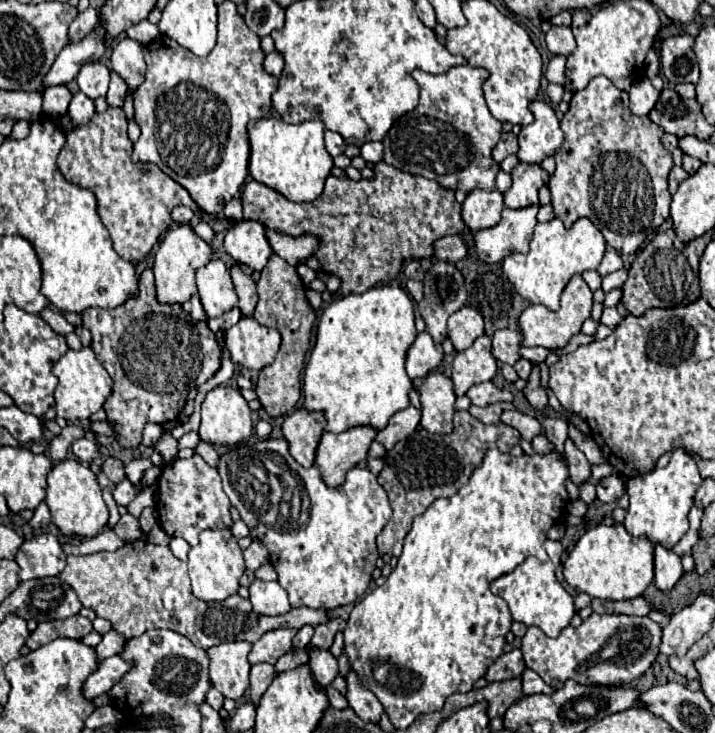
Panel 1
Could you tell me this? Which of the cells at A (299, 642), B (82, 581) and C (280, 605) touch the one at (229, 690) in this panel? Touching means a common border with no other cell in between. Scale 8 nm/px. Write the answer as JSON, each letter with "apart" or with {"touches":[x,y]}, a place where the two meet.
{"A":"apart","B":{"touches":[230,641]},"C":"apart"}

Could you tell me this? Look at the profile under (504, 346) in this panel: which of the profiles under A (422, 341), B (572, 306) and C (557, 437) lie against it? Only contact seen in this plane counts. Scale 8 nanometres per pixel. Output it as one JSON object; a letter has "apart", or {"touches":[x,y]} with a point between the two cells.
{"A":"apart","B":{"touches":[522,337]},"C":"apart"}

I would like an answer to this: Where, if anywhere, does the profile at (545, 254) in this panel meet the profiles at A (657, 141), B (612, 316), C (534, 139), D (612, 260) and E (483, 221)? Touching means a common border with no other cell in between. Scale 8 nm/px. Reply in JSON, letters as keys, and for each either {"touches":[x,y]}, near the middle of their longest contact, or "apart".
{"A":{"touches":[587,219]},"B":"apart","C":"apart","D":{"touches":[601,258]},"E":"apart"}

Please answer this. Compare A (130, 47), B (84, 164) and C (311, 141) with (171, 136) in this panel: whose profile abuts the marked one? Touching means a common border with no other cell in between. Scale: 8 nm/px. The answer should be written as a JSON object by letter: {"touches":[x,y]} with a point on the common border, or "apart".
{"A":{"touches":[145,70]},"B":{"touches":[168,176]},"C":{"touches":[249,142]}}

